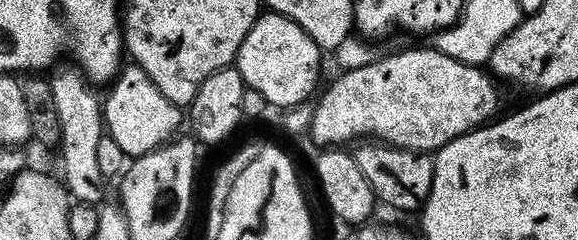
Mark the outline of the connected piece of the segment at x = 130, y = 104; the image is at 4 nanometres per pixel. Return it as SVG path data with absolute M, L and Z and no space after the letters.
M127 64L109 89L110 94L104 97L104 125L108 136L116 139L120 151L124 151L127 158L143 157L145 153L167 144L179 132L178 124L184 121L183 110L160 95L160 87L146 77L139 65Z

